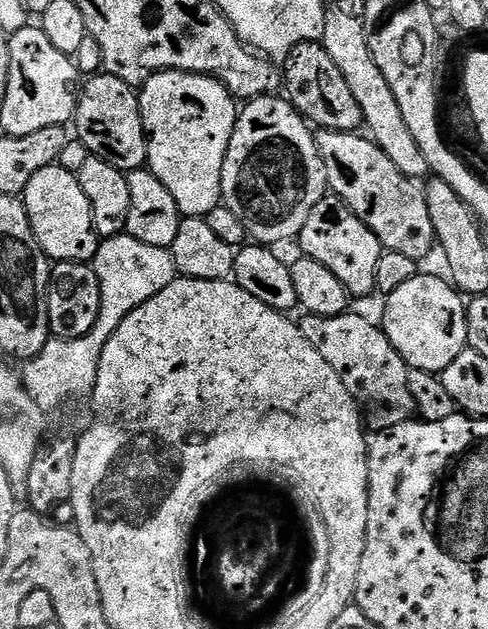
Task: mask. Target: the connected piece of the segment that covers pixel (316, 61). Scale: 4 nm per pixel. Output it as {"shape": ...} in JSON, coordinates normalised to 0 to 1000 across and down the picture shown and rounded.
{"shape":[[[660,70],[605,73],[605,79],[584,91],[580,107],[582,151],[635,199],[670,210],[732,210],[746,199],[744,178],[736,175],[736,162],[727,162],[727,149],[719,149],[703,118],[695,118],[695,105],[686,105],[678,86],[670,86]]]}

